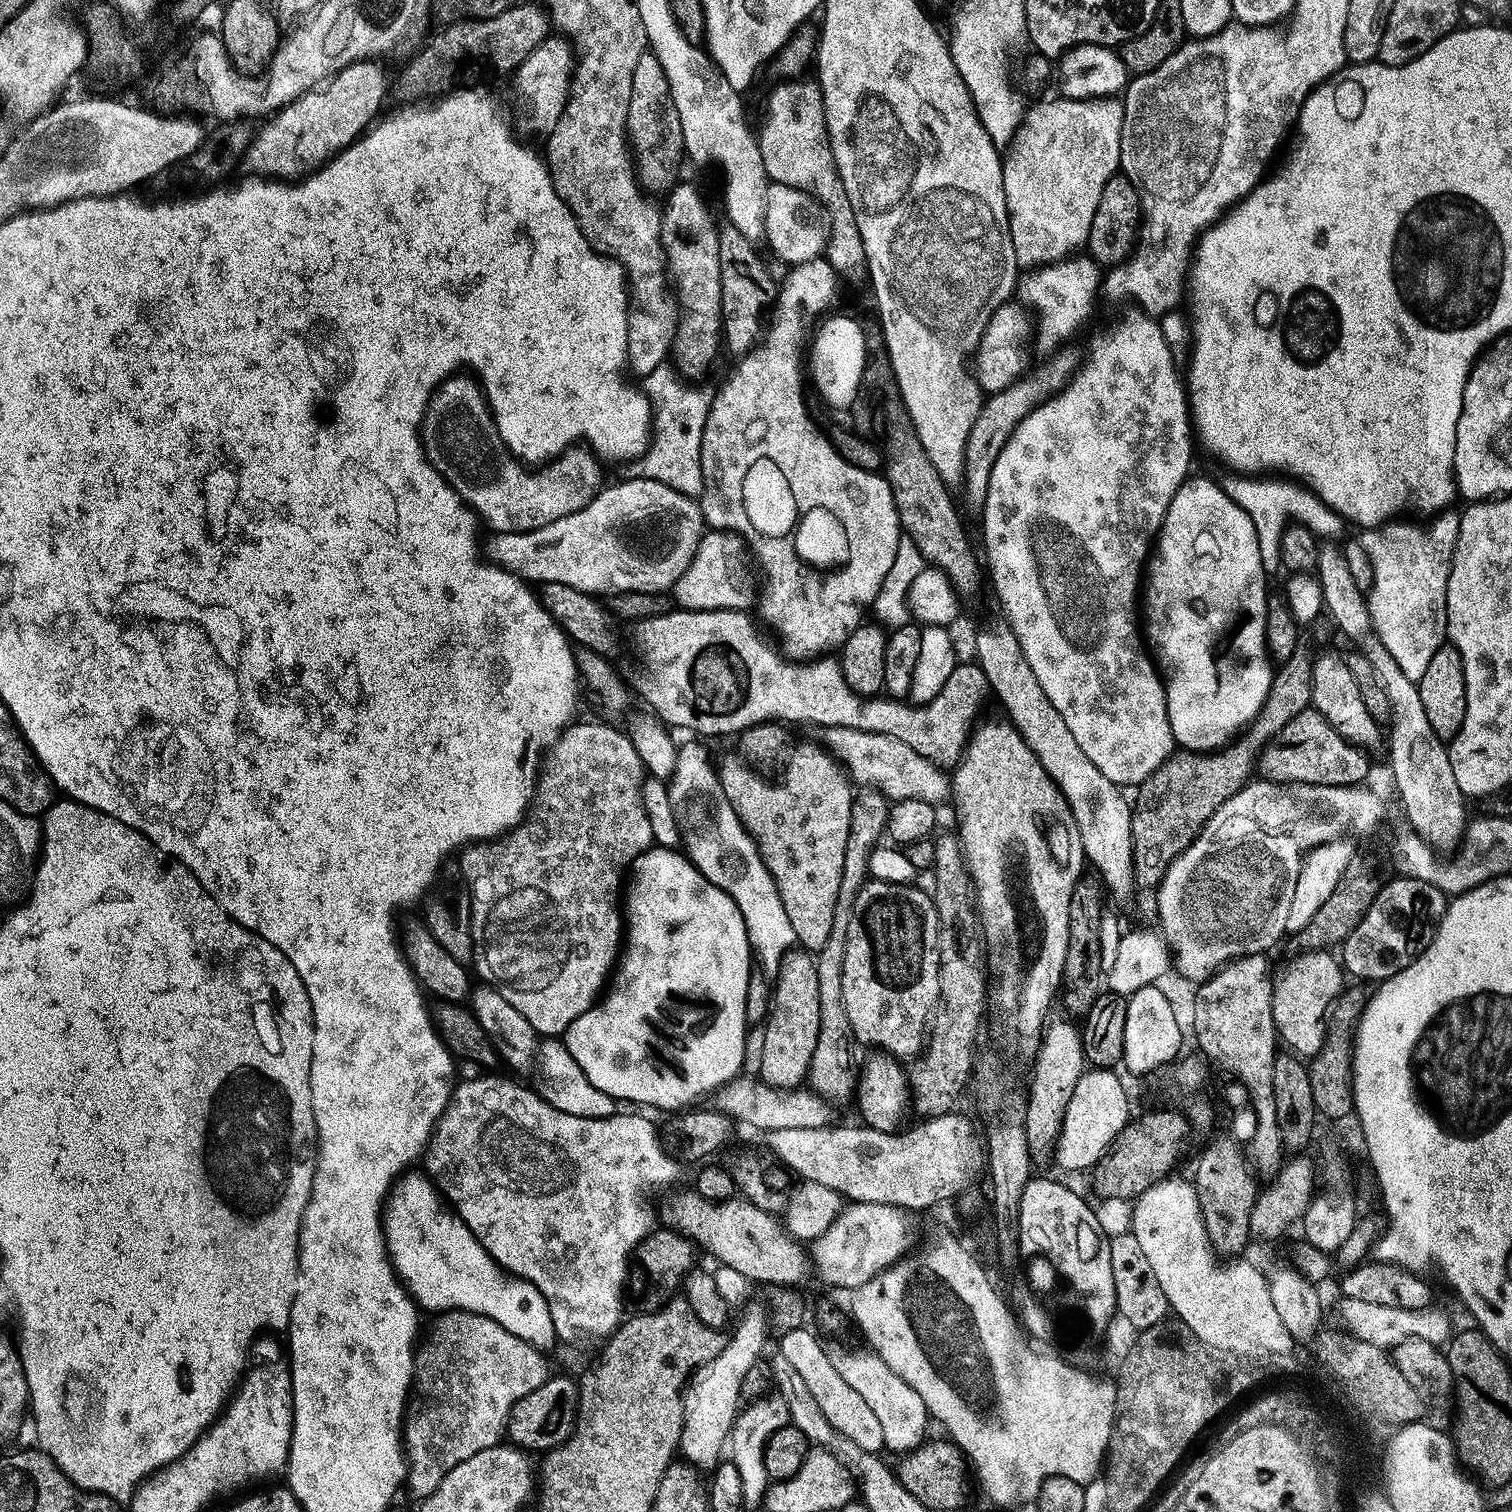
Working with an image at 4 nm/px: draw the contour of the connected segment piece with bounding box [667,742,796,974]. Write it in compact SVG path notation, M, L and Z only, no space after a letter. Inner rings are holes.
M694 742L687 743L684 748L688 754L684 758L677 758L676 768L667 785L672 808L678 810L676 823L680 827L683 847L702 875L710 882L714 882L714 886L722 889L738 906L748 931L748 943L752 946L755 959L759 963L760 960L764 963L765 970L763 969L763 971L765 973L775 974L780 969L780 959L796 944L796 935L790 926L790 918L786 918L786 910L782 907L782 898L778 898L778 886L774 886L774 878L770 878L760 857L760 852L752 840L752 835L744 829L738 814L734 814L724 793L724 788L721 787L720 782L714 782L714 777L718 775L718 772L713 761L711 764L707 760L707 750Z

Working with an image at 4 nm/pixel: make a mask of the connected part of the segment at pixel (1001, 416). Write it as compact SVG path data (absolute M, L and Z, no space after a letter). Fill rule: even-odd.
M1064 346L1059 349L1051 358L1045 368L1040 368L1036 373L1025 375L1023 378L1005 388L1002 392L993 392L983 401L978 418L972 424L972 429L968 435L968 441L964 447L964 475L962 477L962 489L964 488L964 498L969 506L980 510L983 509L986 490L990 482L990 470L998 454L1004 449L1004 443L1010 438L1017 424L1022 418L1033 415L1032 404L1040 404L1056 395L1074 373L1081 367L1082 352L1076 348Z

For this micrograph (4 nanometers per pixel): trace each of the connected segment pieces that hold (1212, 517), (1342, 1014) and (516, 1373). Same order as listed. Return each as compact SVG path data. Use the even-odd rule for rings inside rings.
M1215 479L1185 480L1164 515L1142 588L1142 632L1162 673L1172 738L1181 749L1207 754L1225 747L1252 723L1266 702L1274 664L1265 640L1270 592L1264 589L1264 575L1258 534L1246 510L1239 508Z
M1362 984L1345 987L1338 995L1330 1000L1323 1014L1324 1042L1320 1050L1309 1061L1308 1074L1312 1100L1317 1113L1323 1118L1340 1120L1353 1113L1351 1089L1351 1048L1353 1046L1354 1031L1359 1018L1368 1002L1369 989Z
M448 1310L437 1315L428 1333L419 1337L414 1349L412 1387L402 1421L402 1443L406 1457L406 1488L423 1498L443 1480L448 1471L465 1462L480 1450L501 1443L511 1407L530 1390L538 1390L546 1382L550 1369L545 1353L534 1346L502 1330L498 1322L482 1314Z

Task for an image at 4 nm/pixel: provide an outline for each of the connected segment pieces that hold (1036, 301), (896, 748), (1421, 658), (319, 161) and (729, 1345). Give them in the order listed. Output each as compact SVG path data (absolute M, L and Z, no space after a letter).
M1087 255L1079 256L1045 265L1036 271L1029 271L1032 272L1029 276L1019 277L1015 295L1018 300L1020 296L1021 305L1027 306L1034 313L1034 328L1038 336L1040 332L1040 344L1044 348L1055 349L1071 341L1068 339L1092 316L1092 307L1096 304L1096 291L1099 290L1100 284L1102 288L1101 269L1096 261Z
M834 726L823 729L823 747L832 753L841 768L857 785L865 788L876 788L889 801L918 798L922 802L930 802L933 806L950 796L950 780L945 769L937 768L918 750L906 746L906 742L898 742L898 738L890 738L890 734L874 734L866 730L854 730L846 726Z
M1445 510L1439 513L1426 526L1396 520L1361 531L1358 536L1373 567L1373 586L1366 596L1371 631L1396 660L1396 664L1406 674L1406 678L1417 682L1425 674L1434 654L1447 641L1446 586L1449 584L1449 572L1452 569L1454 547L1457 546L1460 525L1459 513L1452 511Z
M360 60L281 108L253 140L251 137L242 164L252 171L249 173L253 177L275 178L280 182L295 182L324 167L332 157L359 140L381 115L380 107L390 96L388 72L382 65L375 60Z
M749 1303L743 1309L744 1317L727 1337L724 1349L710 1362L697 1368L692 1374L691 1383L684 1393L684 1425L680 1435L678 1452L685 1461L699 1470L715 1469L722 1460L720 1451L725 1451L729 1443L729 1433L735 1423L738 1407L741 1405L740 1383L746 1370L761 1359L764 1343L770 1337L769 1310L763 1303Z

